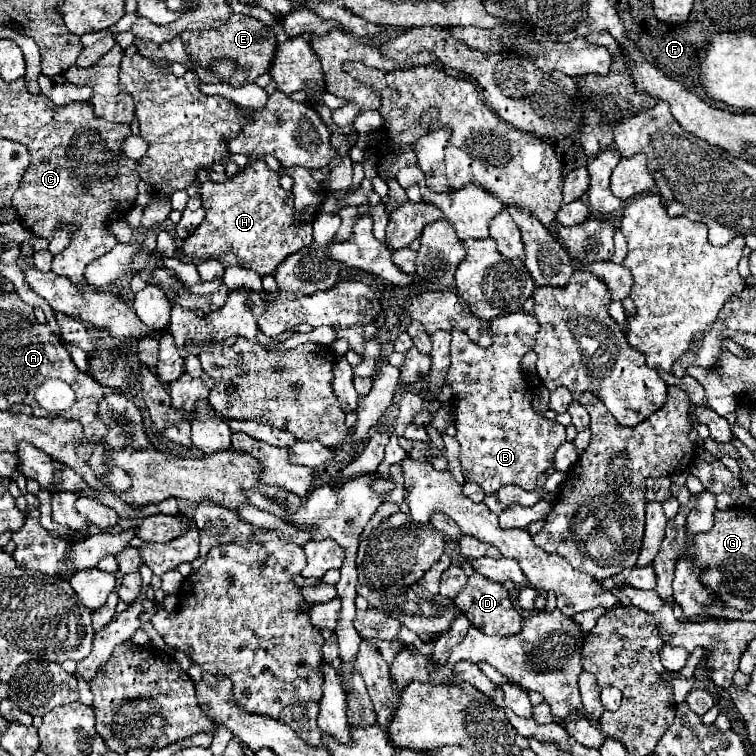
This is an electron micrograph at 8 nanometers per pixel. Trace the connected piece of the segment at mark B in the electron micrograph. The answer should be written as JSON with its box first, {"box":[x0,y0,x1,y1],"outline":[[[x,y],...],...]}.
{"box":[445,311,565,495],"outline":[[[523,311],[499,315],[491,321],[491,333],[493,345],[483,349],[465,331],[451,331],[451,365],[445,385],[453,391],[455,437],[461,443],[463,477],[477,483],[485,495],[493,495],[505,485],[533,491],[537,475],[553,465],[557,447],[565,443],[565,427],[533,409],[533,383],[521,369],[523,355],[535,347],[537,319]]]}

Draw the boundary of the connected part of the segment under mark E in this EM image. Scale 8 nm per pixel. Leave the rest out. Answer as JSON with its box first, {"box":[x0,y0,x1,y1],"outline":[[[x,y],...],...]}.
{"box":[181,13,277,87],"outline":[[[231,13],[229,19],[217,27],[217,29],[209,29],[209,31],[183,31],[181,33],[187,57],[189,57],[189,65],[195,69],[195,73],[199,75],[201,83],[221,83],[219,75],[215,71],[211,71],[209,67],[221,59],[231,59],[237,63],[237,71],[229,77],[227,85],[231,87],[241,87],[241,85],[249,85],[255,83],[259,75],[267,73],[275,49],[277,49],[277,39],[271,31],[267,31],[265,23],[249,17],[249,15],[241,15],[241,13]]]}

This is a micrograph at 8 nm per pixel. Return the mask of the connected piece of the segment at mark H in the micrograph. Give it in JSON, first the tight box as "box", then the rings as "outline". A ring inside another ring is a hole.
{"box":[181,161,313,277],"outline":[[[255,161],[253,165],[245,167],[243,173],[235,175],[233,179],[225,183],[213,183],[207,181],[201,185],[201,201],[205,209],[205,221],[199,225],[199,229],[189,235],[185,241],[181,241],[181,251],[191,257],[199,259],[213,259],[221,253],[235,253],[245,267],[257,271],[261,277],[275,273],[275,267],[291,253],[307,247],[313,241],[313,229],[311,223],[303,223],[303,229],[295,229],[295,211],[293,211],[293,193],[285,191],[279,185],[279,173],[269,171],[263,161]]]}

